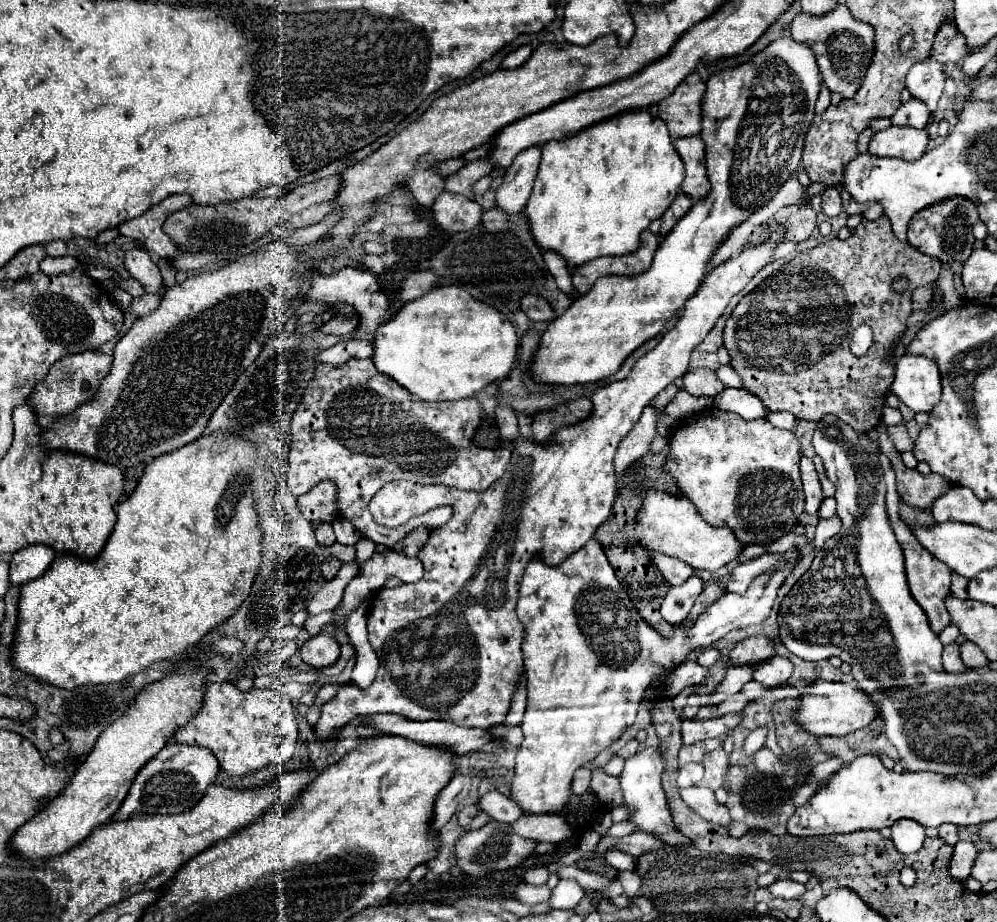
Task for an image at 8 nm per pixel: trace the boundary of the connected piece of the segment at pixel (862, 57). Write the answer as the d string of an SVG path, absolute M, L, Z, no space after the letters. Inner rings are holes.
M838 3L834 11L820 17L804 15L804 13L796 15L796 19L792 21L792 39L812 49L812 53L816 55L822 79L832 93L840 93L844 99L850 99L858 91L866 75L868 63L872 61L874 31L868 23L856 21L844 3Z

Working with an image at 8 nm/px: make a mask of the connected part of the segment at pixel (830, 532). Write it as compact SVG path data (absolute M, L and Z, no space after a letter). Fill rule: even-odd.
M834 515L834 517L830 517L830 519L820 519L818 525L816 525L816 535L814 535L814 539L812 539L812 545L814 545L816 549L820 549L820 547L822 547L830 537L834 537L838 531L840 531L840 517L838 517L838 515Z

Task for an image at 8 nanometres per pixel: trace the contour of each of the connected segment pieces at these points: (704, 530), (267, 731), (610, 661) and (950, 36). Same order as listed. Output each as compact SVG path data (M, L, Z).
M648 491L644 497L644 507L638 513L636 521L636 537L642 547L650 547L652 551L660 551L664 555L676 557L694 569L706 569L710 573L720 567L738 561L746 543L740 543L730 527L712 527L706 523L696 511L694 503L686 497L666 495L662 491Z
M210 683L198 713L178 727L172 735L174 741L208 747L218 759L224 773L230 777L244 777L268 765L284 765L292 759L298 721L294 705L286 693L276 689L240 691L232 683Z
M590 539L580 551L572 553L558 567L548 567L540 559L532 559L520 585L520 599L516 609L526 631L522 655L524 673L528 679L528 705L520 725L524 731L524 743L516 755L510 799L522 807L524 815L546 815L562 811L572 795L570 785L574 771L594 761L602 749L620 739L622 733L634 723L644 691L650 687L652 679L684 663L692 651L706 649L708 645L720 641L726 633L764 623L770 615L780 585L794 571L794 567L796 563L790 563L764 571L750 583L746 595L724 593L692 621L690 629L676 629L670 639L664 639L656 629L648 627L648 623L640 619L640 613L636 607L632 607L628 591L624 591L616 579L616 573L612 571L598 541Z
M944 23L940 33L936 35L934 47L932 47L932 59L938 63L960 63L968 57L968 47L964 37L956 31L952 23Z

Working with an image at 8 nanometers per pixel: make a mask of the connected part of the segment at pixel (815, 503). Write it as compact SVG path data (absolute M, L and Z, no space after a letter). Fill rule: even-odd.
M802 457L802 459L800 459L800 471L802 471L804 493L806 493L806 507L804 507L804 511L806 511L808 515L816 515L818 509L820 509L820 503L822 503L824 495L822 495L822 487L820 487L818 473L816 473L816 469L814 469L812 459Z

